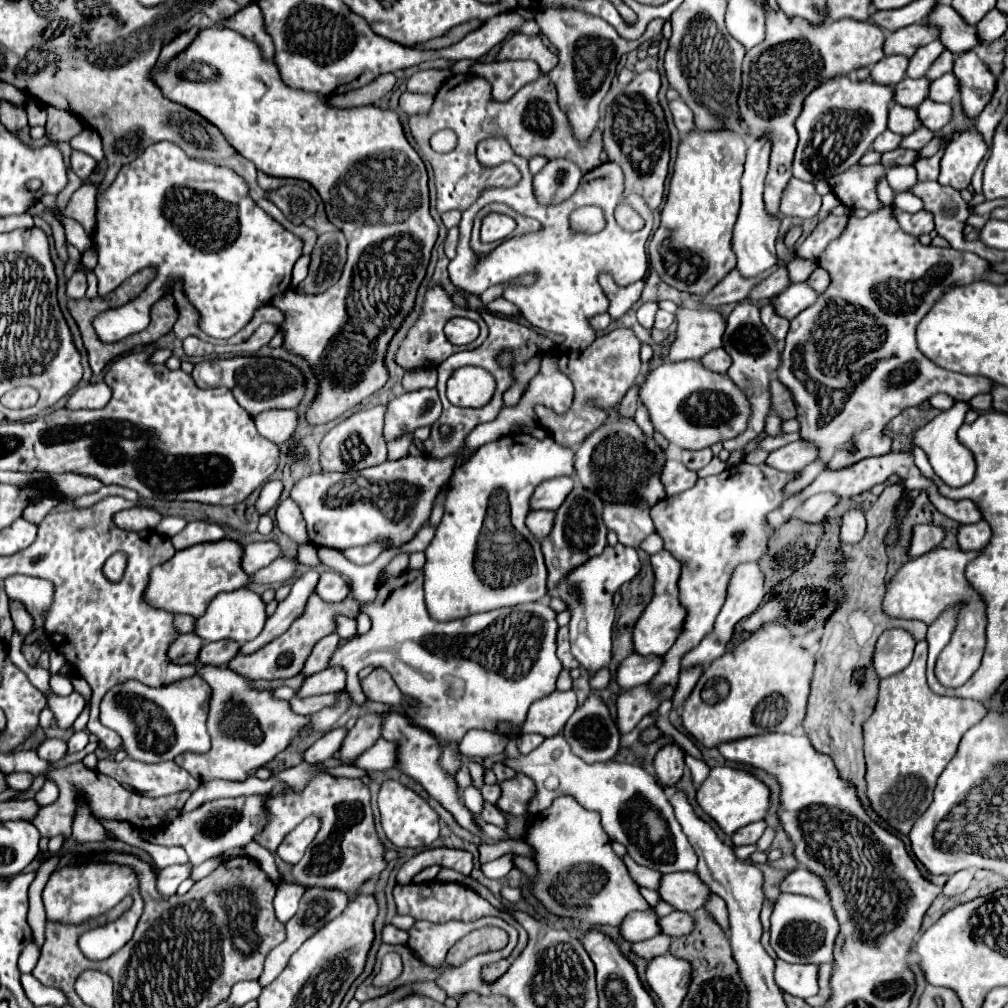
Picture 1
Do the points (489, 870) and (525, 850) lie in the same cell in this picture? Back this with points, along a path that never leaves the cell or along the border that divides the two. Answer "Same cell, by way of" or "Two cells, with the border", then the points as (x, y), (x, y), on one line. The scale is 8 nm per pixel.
Two cells, with the border (482, 864), (493, 862), (498, 858), (504, 857), (507, 853), (512, 853), (515, 855)

